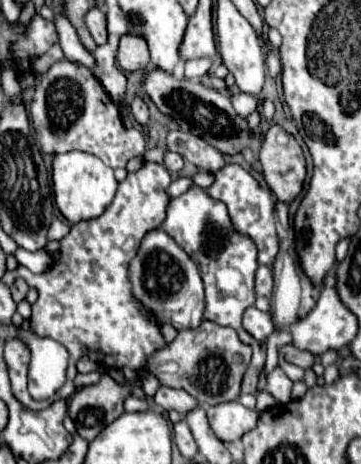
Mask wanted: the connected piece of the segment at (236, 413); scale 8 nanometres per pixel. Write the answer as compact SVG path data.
M226 402L210 406L208 410L210 428L222 442L236 442L246 432L256 428L258 412L242 406L240 402Z

